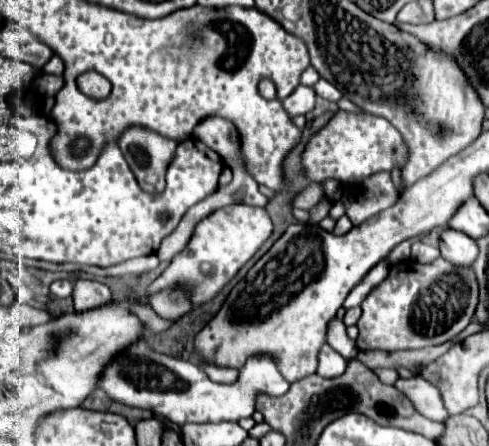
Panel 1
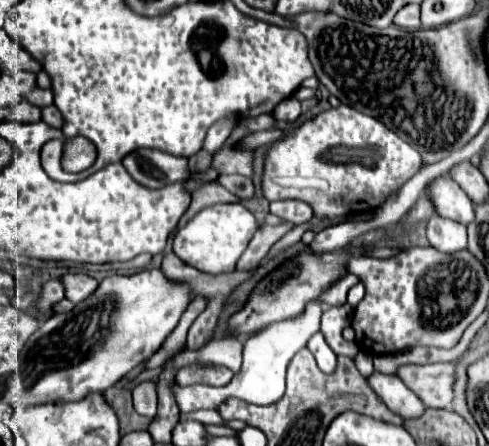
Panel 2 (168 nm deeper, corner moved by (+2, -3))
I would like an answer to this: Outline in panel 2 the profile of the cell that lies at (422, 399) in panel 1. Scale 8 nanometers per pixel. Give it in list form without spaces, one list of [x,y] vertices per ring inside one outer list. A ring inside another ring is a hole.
[[[374,371],[366,381],[376,391],[376,395],[380,395],[386,407],[390,411],[396,411],[396,415],[400,415],[402,419],[420,417],[424,413],[424,403],[420,403],[420,399],[412,395],[412,391],[396,375]]]

